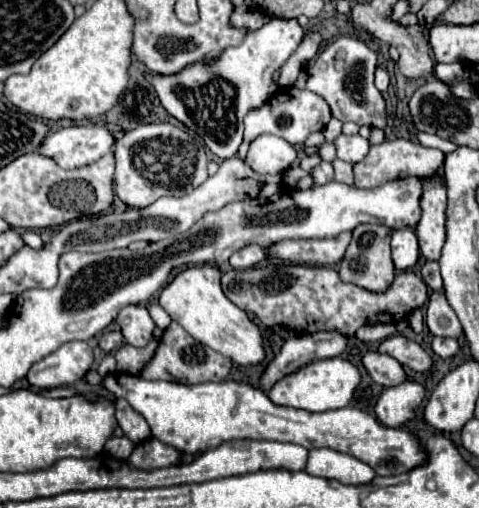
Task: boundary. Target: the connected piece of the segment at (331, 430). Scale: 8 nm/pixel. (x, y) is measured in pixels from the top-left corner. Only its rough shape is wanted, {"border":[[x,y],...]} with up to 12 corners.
{"border":[[235,380],[103,384],[193,456],[233,438],[327,446],[379,476],[427,464],[415,434],[355,406],[277,406]]}

